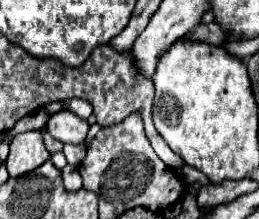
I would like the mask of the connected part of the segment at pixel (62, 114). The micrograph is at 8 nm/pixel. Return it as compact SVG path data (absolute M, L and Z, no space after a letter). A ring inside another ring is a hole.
M58 111L50 115L46 125L48 133L62 143L82 143L88 133L88 127L88 121L80 119L72 111Z

